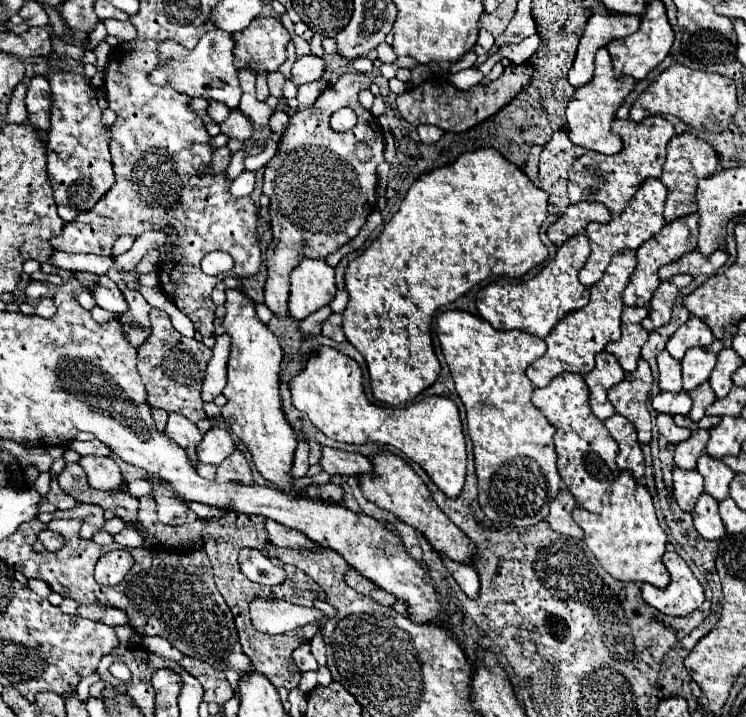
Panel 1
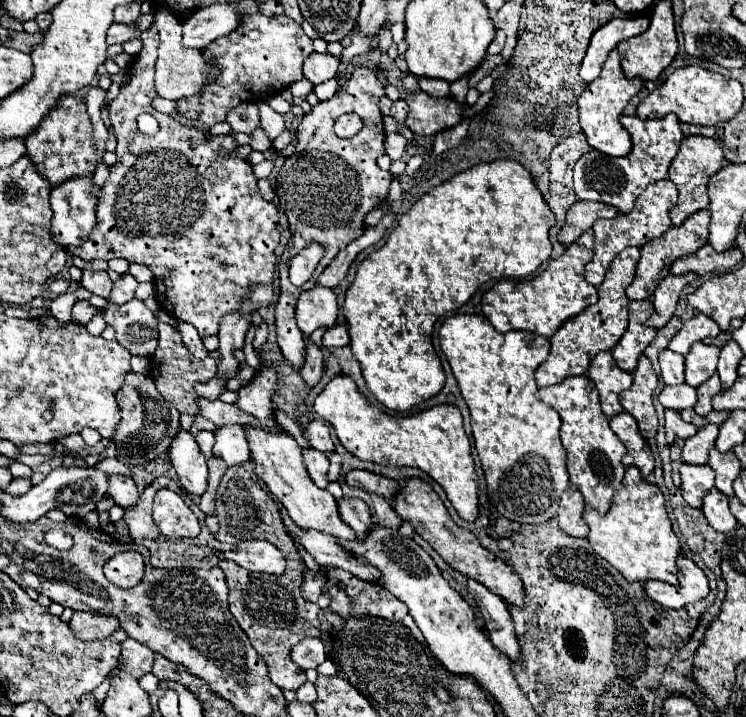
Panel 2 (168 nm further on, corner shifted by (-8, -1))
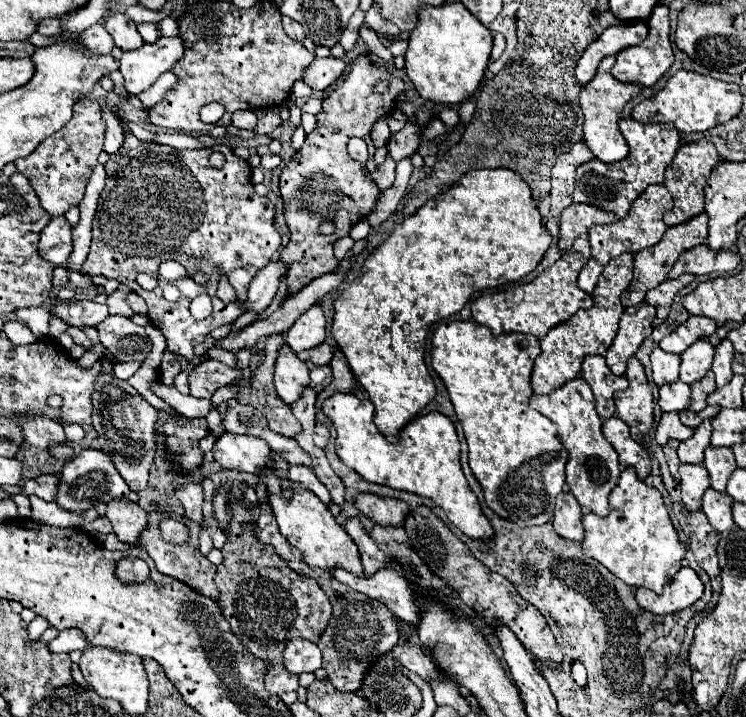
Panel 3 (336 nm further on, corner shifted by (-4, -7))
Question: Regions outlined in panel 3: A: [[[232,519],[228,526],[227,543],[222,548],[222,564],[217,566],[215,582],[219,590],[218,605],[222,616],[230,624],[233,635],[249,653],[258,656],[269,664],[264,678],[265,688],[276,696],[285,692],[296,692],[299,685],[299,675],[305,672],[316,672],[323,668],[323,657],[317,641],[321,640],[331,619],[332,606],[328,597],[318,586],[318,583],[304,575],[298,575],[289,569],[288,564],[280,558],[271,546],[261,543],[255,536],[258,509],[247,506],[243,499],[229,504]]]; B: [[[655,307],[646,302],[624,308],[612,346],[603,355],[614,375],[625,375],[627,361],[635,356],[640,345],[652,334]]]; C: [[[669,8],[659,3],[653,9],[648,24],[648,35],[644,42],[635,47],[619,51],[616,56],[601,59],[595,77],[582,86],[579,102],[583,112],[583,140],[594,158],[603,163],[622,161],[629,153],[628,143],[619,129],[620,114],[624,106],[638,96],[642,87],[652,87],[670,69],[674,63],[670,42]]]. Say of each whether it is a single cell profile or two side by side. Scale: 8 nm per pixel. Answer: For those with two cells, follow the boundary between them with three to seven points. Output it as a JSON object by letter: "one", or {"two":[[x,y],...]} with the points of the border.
{"A":{"two":[[316,643],[297,637],[292,638],[283,648],[282,664],[288,670],[298,675]]},"B":"one","C":{"two":[[615,56],[610,73],[623,82],[634,82],[641,88]]}}

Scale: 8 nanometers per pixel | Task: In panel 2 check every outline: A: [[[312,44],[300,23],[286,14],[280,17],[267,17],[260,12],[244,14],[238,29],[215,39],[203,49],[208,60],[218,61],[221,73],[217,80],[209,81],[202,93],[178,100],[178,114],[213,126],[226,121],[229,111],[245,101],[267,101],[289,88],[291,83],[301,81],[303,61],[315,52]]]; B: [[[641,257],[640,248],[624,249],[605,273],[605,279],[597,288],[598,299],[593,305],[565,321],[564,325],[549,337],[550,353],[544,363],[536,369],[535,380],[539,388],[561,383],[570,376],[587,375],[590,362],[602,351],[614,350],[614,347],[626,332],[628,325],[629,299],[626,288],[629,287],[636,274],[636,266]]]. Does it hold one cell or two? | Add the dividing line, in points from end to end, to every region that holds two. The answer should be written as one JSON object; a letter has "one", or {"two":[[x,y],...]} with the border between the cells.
{"A":"one","B":"one"}

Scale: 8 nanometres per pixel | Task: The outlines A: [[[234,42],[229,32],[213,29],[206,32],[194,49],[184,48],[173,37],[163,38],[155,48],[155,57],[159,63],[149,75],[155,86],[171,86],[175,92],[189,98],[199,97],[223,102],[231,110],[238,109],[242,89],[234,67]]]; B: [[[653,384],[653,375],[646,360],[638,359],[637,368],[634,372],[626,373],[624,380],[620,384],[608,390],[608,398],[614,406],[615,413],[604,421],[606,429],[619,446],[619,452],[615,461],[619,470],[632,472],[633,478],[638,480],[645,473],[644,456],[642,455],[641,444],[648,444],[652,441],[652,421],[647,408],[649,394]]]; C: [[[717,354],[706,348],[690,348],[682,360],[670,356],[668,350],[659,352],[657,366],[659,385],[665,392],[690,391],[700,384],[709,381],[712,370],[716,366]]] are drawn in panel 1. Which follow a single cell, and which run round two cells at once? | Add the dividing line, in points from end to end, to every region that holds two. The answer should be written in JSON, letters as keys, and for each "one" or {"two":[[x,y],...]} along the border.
{"A":"one","B":{"two":[[615,413],[623,415],[633,425],[637,439],[641,443]]},"C":{"two":[[679,361],[681,375],[683,389]]}}

